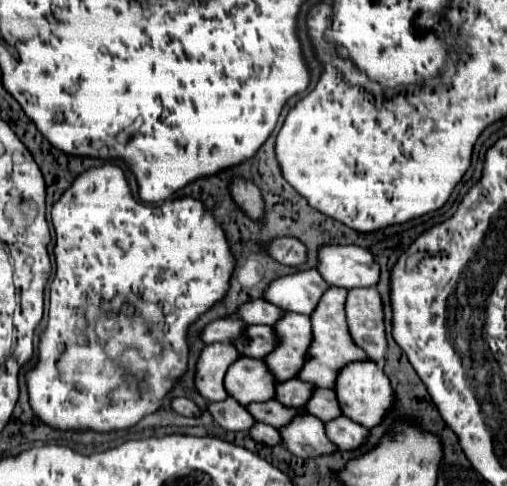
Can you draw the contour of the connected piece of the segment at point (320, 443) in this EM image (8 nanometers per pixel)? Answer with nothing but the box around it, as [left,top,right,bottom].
[279,413,337,457]

